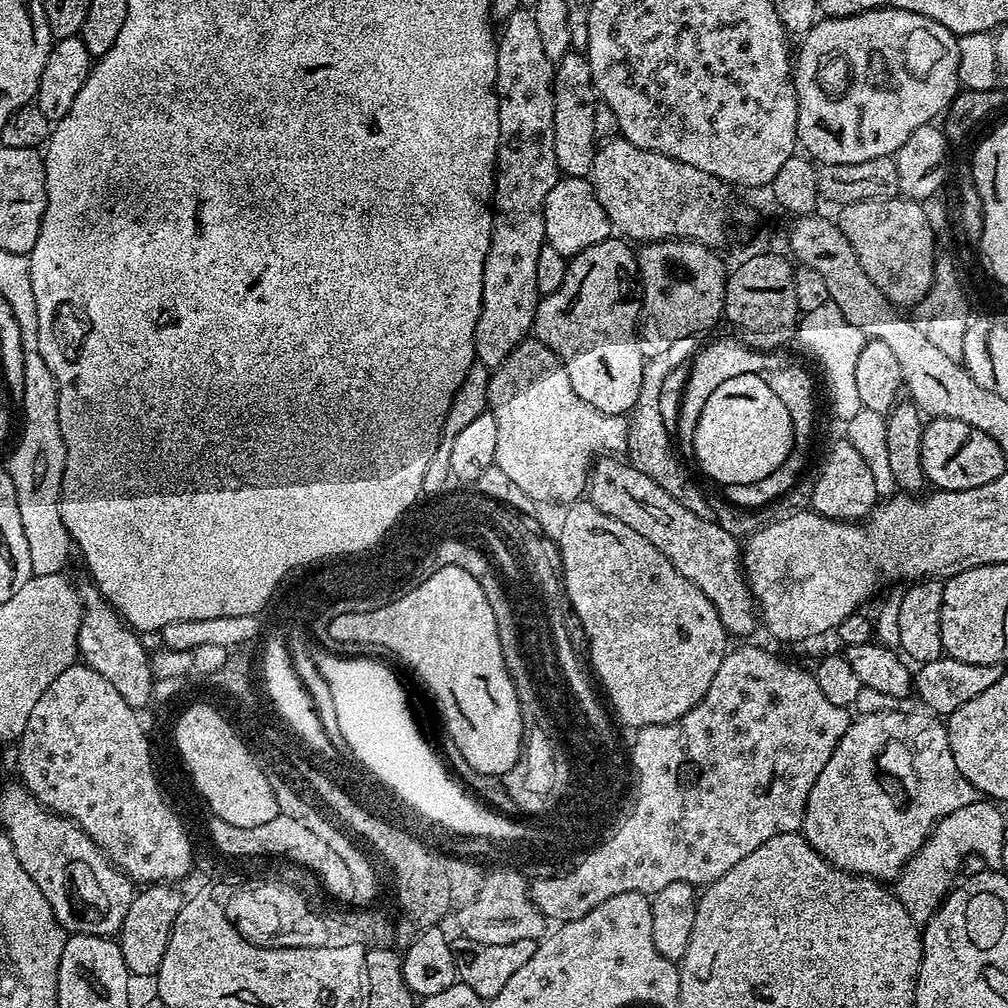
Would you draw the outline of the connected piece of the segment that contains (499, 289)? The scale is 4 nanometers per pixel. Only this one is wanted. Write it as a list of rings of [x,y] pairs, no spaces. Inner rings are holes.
[[[521,6],[514,9],[509,16],[503,17],[504,24],[498,28],[498,39],[496,41],[496,57],[498,58],[498,70],[496,71],[496,101],[498,102],[498,146],[496,147],[496,171],[492,185],[492,198],[490,211],[492,214],[492,237],[490,238],[489,250],[484,259],[484,273],[482,274],[482,300],[480,302],[480,313],[474,326],[474,350],[475,359],[485,364],[490,370],[498,367],[500,363],[516,348],[521,340],[525,339],[533,331],[536,323],[536,306],[538,293],[534,282],[536,263],[538,262],[538,250],[546,242],[544,239],[544,203],[546,194],[554,190],[557,180],[562,173],[554,158],[554,102],[552,101],[552,74],[554,61],[546,58],[542,50],[542,38],[538,35],[538,25],[534,23],[534,14],[527,7]]]

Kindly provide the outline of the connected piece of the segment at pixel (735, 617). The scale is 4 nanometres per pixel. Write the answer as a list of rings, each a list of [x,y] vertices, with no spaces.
[[[600,458],[588,470],[587,503],[593,504],[602,514],[626,522],[630,530],[642,534],[669,560],[714,606],[722,626],[733,637],[748,636],[758,628],[758,609],[752,590],[742,575],[742,548],[715,519],[698,518],[694,510],[686,510],[682,502],[670,498],[658,482],[646,478],[642,470],[620,458]]]

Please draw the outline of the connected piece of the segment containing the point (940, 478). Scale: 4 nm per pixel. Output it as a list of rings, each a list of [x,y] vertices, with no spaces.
[[[932,418],[923,425],[920,434],[920,462],[925,481],[945,492],[986,486],[986,482],[994,482],[994,478],[1006,470],[1006,457],[990,433],[954,418]]]

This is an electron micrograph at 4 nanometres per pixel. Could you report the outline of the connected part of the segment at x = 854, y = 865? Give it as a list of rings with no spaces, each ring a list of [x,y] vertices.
[[[881,710],[857,715],[849,723],[846,734],[830,754],[818,782],[808,795],[804,807],[802,834],[810,847],[824,860],[853,876],[866,876],[881,882],[895,881],[908,857],[914,855],[946,814],[977,803],[975,786],[966,782],[954,766],[950,754],[948,729],[939,715],[922,712]]]

